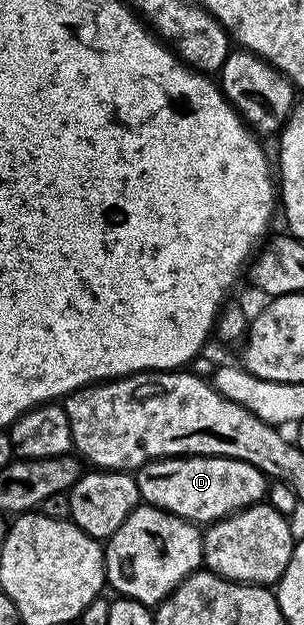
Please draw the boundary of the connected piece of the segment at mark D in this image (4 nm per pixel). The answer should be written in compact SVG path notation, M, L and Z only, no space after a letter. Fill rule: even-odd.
M159 457L133 473L140 498L186 521L206 527L238 509L258 505L267 496L269 479L253 463L232 457Z

